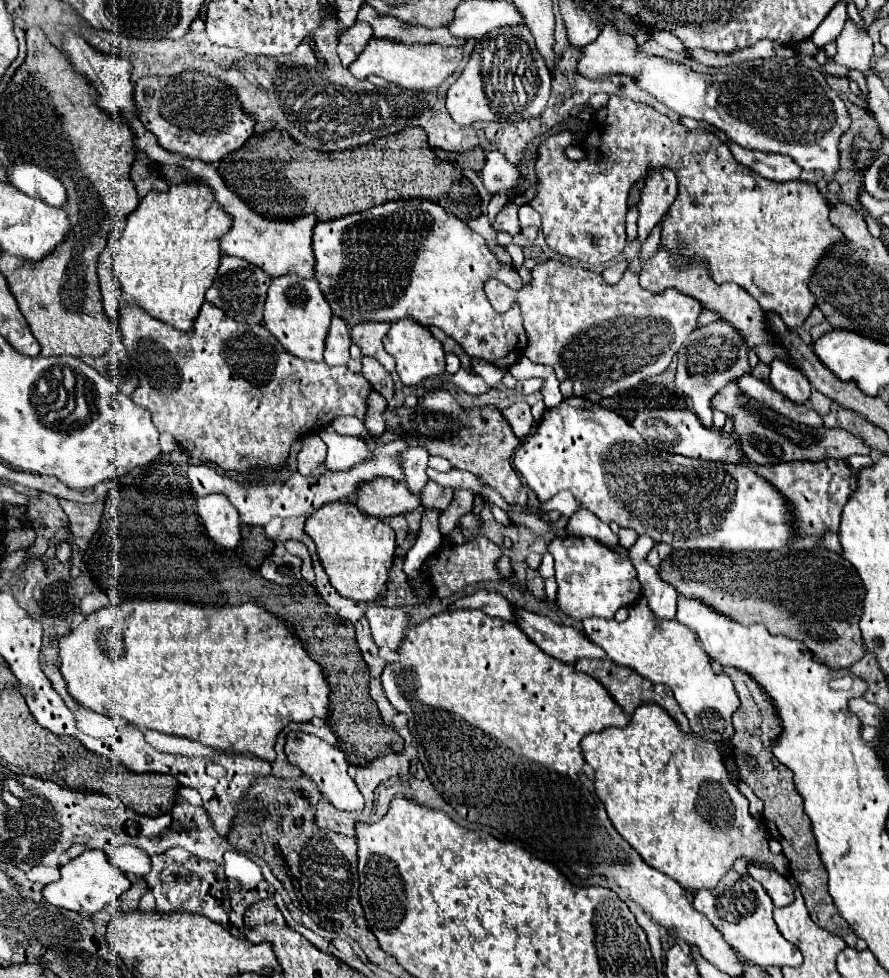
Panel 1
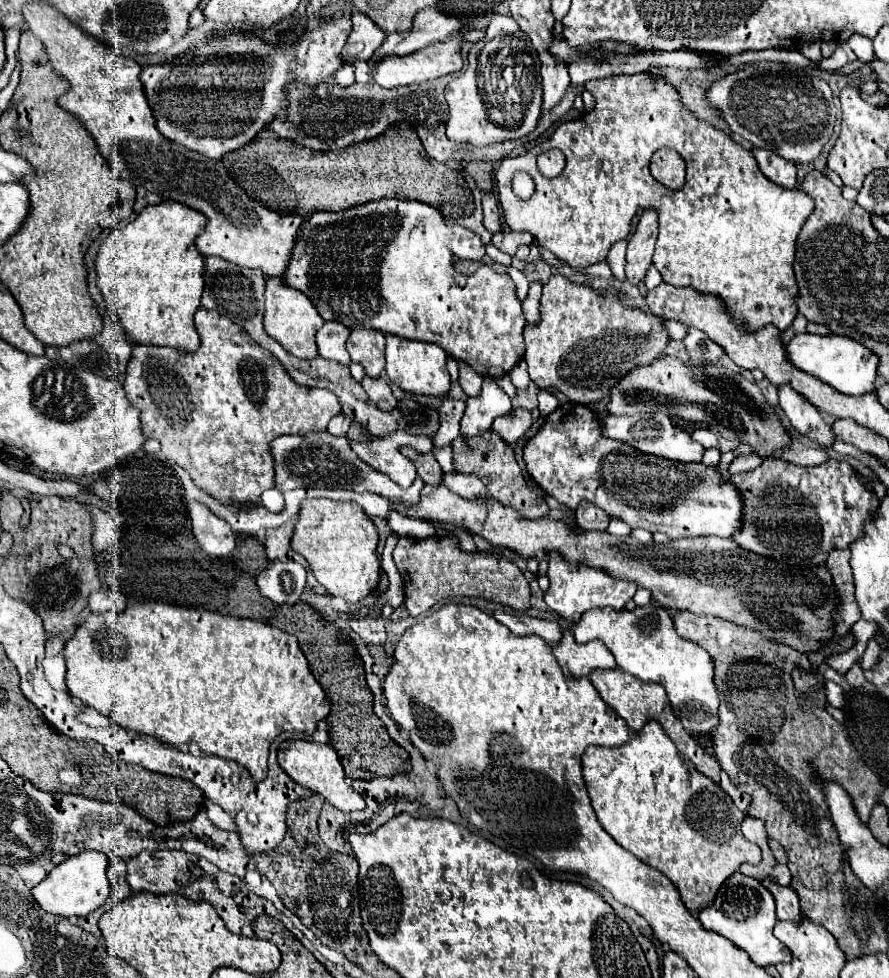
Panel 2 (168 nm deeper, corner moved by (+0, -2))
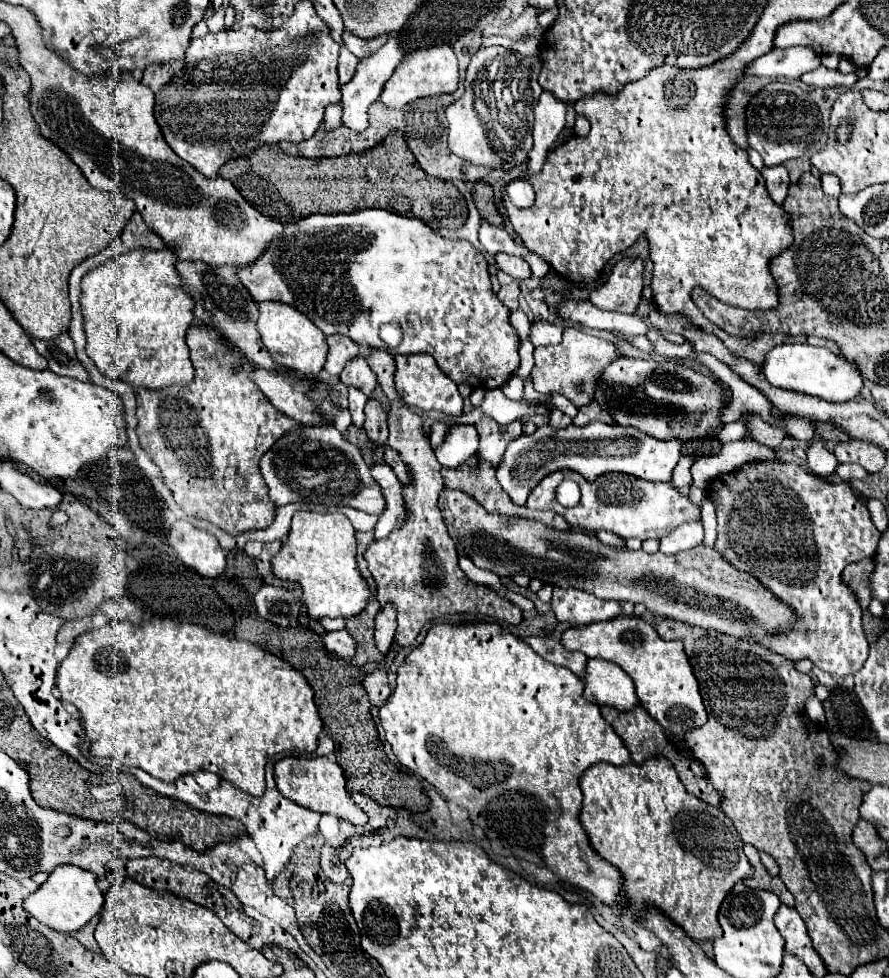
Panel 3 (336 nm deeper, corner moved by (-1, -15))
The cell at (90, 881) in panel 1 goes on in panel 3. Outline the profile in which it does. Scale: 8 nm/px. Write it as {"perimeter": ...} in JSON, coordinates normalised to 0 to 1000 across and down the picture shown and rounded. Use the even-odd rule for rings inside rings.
{"perimeter":[[[65,884],[38,913],[27,919],[27,929],[40,938],[45,944],[58,948],[67,954],[83,954],[92,946],[97,946],[106,936],[110,936],[117,927],[117,915],[108,907],[108,895],[101,891],[92,891],[90,887]]]}

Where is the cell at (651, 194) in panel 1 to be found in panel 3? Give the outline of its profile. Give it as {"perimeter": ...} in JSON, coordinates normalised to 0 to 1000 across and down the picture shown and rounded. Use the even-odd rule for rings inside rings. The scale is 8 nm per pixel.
{"perimeter":[[[702,265],[688,275],[684,289],[670,293],[664,300],[664,310],[679,318],[713,320],[720,310],[724,269],[720,265]]]}

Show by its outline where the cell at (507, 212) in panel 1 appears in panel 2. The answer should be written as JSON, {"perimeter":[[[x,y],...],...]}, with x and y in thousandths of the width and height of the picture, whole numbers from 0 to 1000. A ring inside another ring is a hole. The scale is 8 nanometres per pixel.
{"perimeter":[[[559,237],[559,239],[555,239],[555,249],[575,262],[579,262],[584,252],[597,249],[597,247],[600,247],[600,241],[595,237]]]}

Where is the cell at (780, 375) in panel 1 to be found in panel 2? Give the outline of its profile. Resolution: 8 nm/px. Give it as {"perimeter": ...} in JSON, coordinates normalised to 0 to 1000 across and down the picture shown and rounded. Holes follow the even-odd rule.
{"perimeter":[[[890,393],[876,395],[874,399],[876,399],[876,415],[881,417],[890,436],[897,438],[901,444],[908,444],[910,448],[919,450],[921,454],[935,456],[939,446],[935,438],[924,429],[921,419],[912,411],[908,411],[903,403],[892,399]]]}

